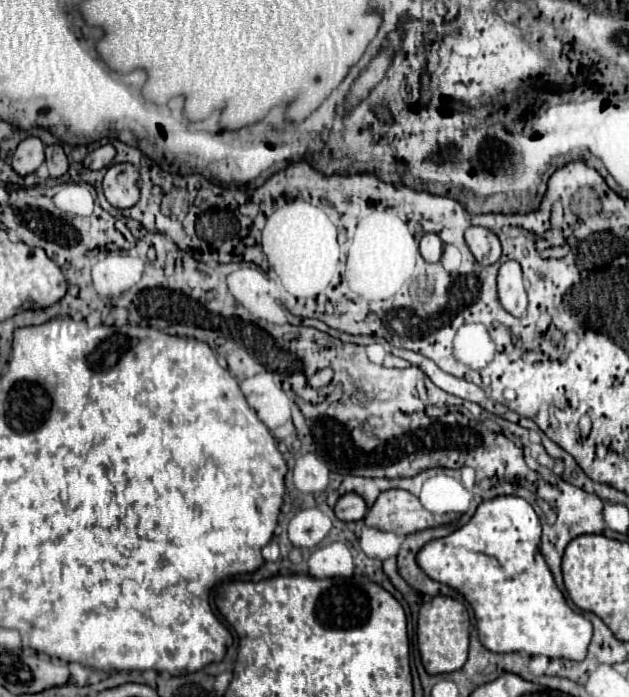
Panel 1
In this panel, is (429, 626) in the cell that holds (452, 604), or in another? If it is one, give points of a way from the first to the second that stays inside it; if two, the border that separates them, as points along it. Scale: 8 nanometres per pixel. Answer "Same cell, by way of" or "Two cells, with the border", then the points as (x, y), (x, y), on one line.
Same cell, by way of (441, 622)

